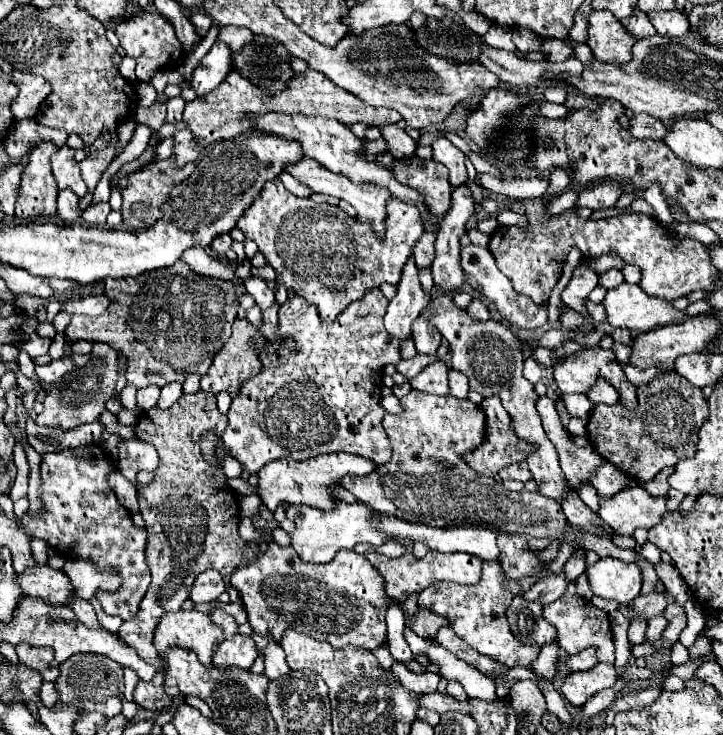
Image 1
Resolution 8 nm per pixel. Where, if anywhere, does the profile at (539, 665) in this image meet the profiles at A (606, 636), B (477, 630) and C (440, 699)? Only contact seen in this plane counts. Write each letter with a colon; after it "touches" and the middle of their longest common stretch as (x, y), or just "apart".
A: touches (558, 642)
B: touches (535, 658)
C: apart

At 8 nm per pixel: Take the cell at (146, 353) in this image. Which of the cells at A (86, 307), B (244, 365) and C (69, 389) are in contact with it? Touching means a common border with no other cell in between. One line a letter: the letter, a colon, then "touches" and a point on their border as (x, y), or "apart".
A: touches (95, 315)
B: touches (221, 348)
C: touches (108, 344)

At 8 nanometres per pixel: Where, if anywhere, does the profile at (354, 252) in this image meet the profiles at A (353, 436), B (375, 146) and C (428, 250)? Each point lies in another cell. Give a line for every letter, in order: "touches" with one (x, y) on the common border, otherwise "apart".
A: touches (318, 309)
B: apart
C: touches (415, 242)

